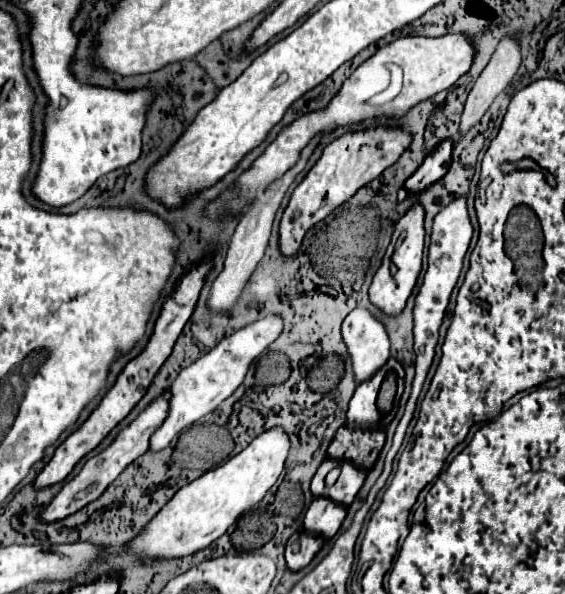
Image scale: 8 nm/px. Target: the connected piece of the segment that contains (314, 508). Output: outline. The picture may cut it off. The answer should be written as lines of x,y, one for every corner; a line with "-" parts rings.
312,500
304,514
304,528
310,534
318,534
322,538
332,538
346,518
346,508
342,504
334,504
334,500

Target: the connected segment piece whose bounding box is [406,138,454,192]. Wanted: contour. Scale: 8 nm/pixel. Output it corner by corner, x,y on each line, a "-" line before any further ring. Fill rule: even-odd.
452,138
442,140
432,152
430,156
426,156
426,160
420,164
420,168
406,180
406,190
408,192
420,192
424,188
428,188
430,184
438,182
450,166
450,156
452,156

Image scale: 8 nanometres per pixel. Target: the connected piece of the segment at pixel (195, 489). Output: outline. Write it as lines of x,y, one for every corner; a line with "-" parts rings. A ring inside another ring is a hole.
282,428
262,432
250,442
240,454
230,458
226,464
208,470
198,480
186,484
176,496
146,524
146,528
132,540
130,548
140,560
148,558
182,558
194,554
214,540
218,540
246,510
254,508
266,492
274,486
284,460
290,450
288,434

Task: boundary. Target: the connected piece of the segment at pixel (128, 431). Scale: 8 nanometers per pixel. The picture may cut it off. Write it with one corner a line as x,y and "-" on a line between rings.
170,388
164,390
158,398
154,398
124,430
120,430
118,436
114,438
114,442
106,450
102,450
100,454
92,456
82,466
82,470
72,480
68,480
62,486
62,490
50,500
50,504
40,510
38,520
48,522
48,524
50,522
58,522
58,520
64,520
66,516
82,510
86,504
94,502
108,488
108,484
114,482
122,474
122,470
128,464
132,464
136,458
140,458
150,448
150,436
158,430
158,424
162,424
162,420
166,420
166,416
168,416
168,402
170,402

